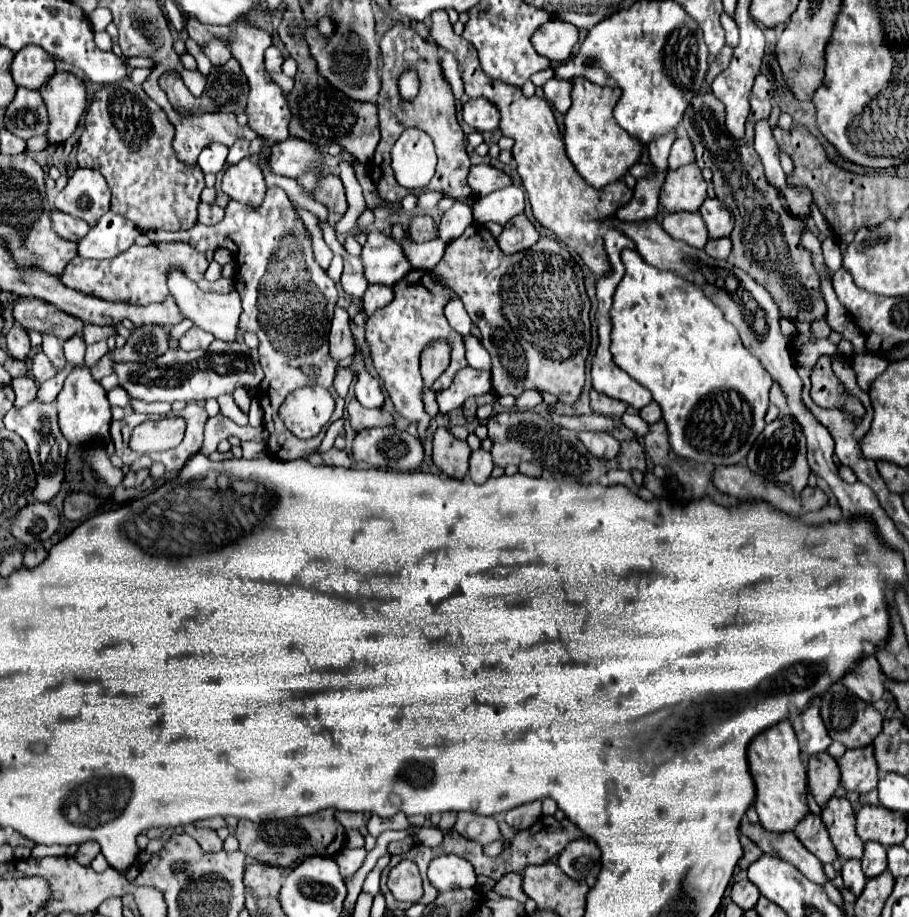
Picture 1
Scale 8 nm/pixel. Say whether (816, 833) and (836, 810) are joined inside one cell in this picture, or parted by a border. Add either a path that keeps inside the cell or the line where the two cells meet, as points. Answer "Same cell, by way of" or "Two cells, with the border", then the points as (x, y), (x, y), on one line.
Two cells, with the border (821, 816), (821, 819), (823, 820), (825, 827), (827, 828), (828, 834), (830, 835), (831, 841), (833, 842), (838, 857)

